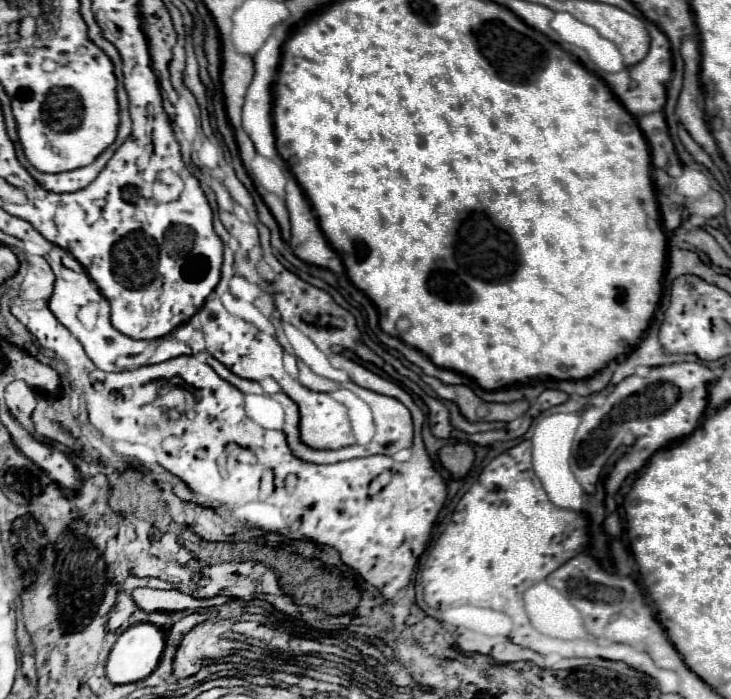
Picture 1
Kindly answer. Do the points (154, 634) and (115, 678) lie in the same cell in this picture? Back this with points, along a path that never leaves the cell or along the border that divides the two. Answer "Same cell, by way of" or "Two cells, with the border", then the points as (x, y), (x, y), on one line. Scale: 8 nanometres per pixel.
Same cell, by way of (134, 656)

